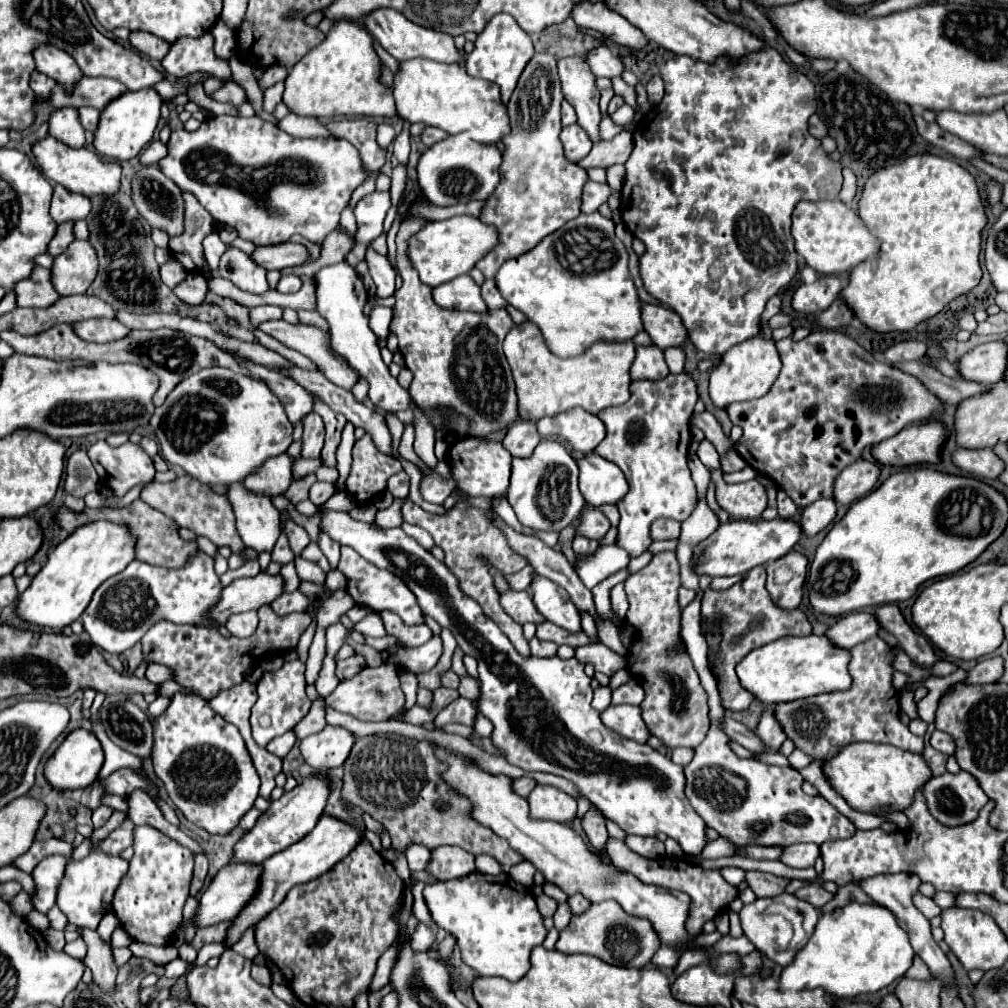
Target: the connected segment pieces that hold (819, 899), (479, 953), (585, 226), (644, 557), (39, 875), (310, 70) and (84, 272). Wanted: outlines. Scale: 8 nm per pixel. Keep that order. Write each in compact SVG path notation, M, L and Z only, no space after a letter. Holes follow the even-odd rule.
M804 886L802 890L798 890L798 892L794 892L798 898L802 898L802 900L806 900L808 904L812 904L816 910L820 910L828 900L832 900L832 896L830 894L826 894L824 890L822 890L822 886Z
M472 872L460 880L436 882L432 886L426 886L424 900L428 904L432 920L458 940L462 960L470 968L474 968L480 976L500 976L500 978L506 978L510 982L520 980L530 970L532 948L540 946L548 934L548 930L542 924L542 916L536 908L536 902L534 902L534 896L530 894L530 890L516 884L516 882L512 884L508 878Z
M598 212L580 214L530 252L504 262L494 282L502 298L542 330L550 352L568 358L596 340L630 340L642 330L640 298L626 262L626 246L616 238L614 222ZM540 264L550 264L544 278L532 274Z
M644 552L644 554L636 556L636 558L632 558L632 560L630 560L630 564L628 564L628 574L638 572L638 570L640 570L640 568L644 568L650 560L652 560L652 554L650 554L650 552Z
M54 854L54 856L46 856L34 870L32 878L36 882L36 896L32 898L32 904L36 910L40 912L48 912L50 906L56 904L56 896L58 896L58 886L60 880L64 876L68 858Z
M346 20L338 22L326 36L326 40L312 48L306 56L302 56L300 62L296 62L292 66L292 70L288 72L284 84L286 84L286 90L284 90L284 96L282 96L282 102L288 106L288 110L292 114L298 114L298 116L308 116L308 118L330 118L330 116L396 116L396 110L394 110L394 96L392 96L392 90L390 88L384 88L380 82L378 82L378 74L380 74L380 58L376 56L374 48L372 48L372 36L366 32L364 26L358 26L358 24L350 24Z
M74 240L66 252L54 258L52 286L60 296L84 294L96 278L98 260L88 240Z

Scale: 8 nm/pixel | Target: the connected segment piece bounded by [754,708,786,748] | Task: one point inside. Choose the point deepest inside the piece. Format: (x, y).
(769, 729)

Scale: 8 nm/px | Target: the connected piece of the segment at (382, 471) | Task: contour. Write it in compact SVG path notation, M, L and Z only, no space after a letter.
M364 434L364 438L354 444L354 462L350 476L346 480L346 490L358 500L368 502L380 492L386 490L386 482L392 474L402 470L402 464L386 454L378 454L372 438Z

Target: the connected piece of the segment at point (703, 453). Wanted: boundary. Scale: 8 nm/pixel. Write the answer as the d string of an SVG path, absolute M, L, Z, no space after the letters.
M702 440L700 448L698 448L698 456L700 456L700 460L704 462L704 466L708 470L718 470L720 468L720 456L718 456L716 448L708 440Z

